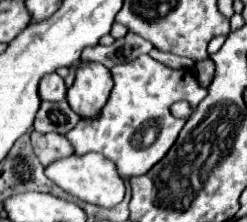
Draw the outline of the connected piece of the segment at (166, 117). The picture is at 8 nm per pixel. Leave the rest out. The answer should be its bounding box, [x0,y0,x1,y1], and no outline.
[66,56,206,178]

